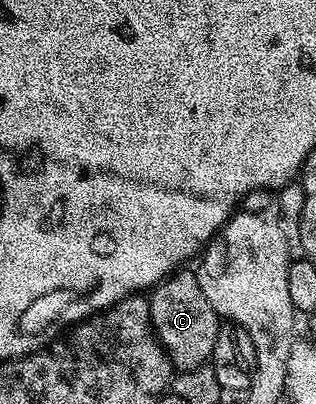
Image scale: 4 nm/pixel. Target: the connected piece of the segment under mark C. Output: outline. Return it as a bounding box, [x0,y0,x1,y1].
[148,270,222,372]

